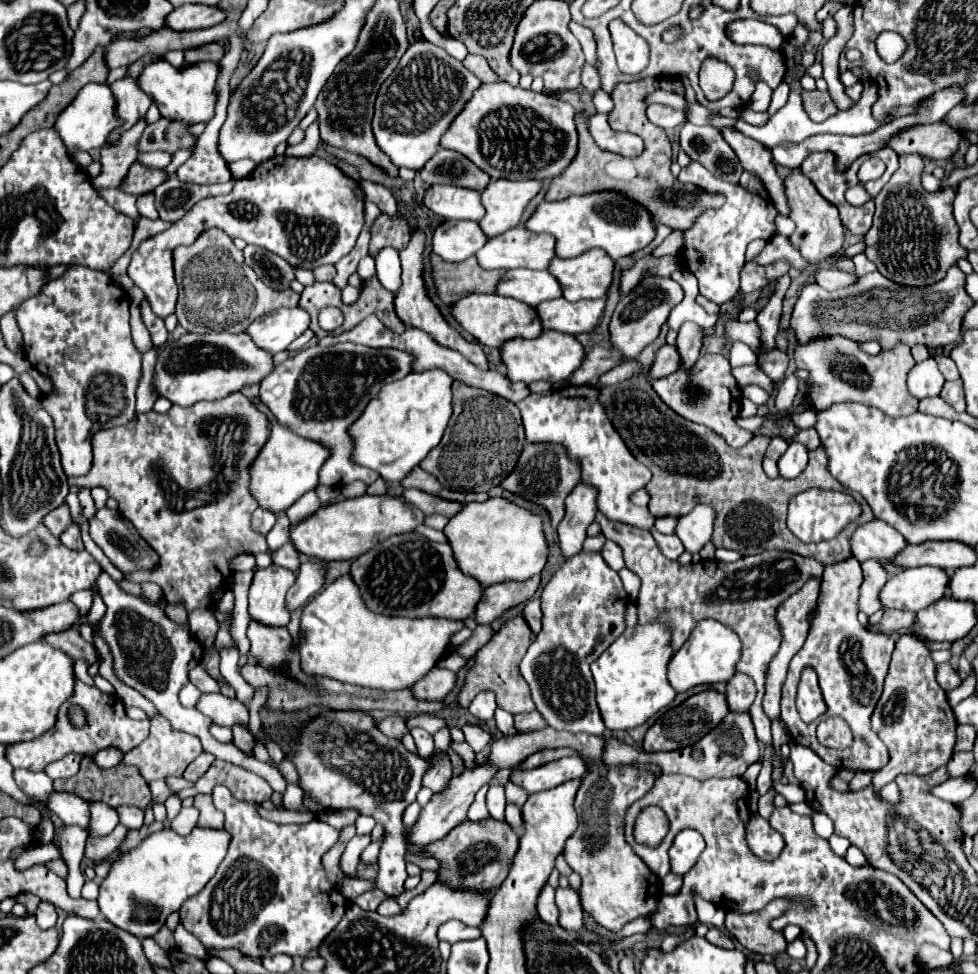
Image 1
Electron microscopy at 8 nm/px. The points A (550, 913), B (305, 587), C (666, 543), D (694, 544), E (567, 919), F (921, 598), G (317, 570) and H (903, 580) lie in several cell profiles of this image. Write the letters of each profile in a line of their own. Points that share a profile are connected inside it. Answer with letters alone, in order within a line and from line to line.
A
B G
C
D
E
F H

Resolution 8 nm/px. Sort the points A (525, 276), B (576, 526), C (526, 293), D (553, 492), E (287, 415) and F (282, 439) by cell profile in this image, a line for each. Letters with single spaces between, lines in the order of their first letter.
A C
B
D
E
F

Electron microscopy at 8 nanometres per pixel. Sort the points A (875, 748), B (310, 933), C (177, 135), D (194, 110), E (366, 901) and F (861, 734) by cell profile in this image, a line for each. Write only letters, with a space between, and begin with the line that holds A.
A F
B
C
D
E

